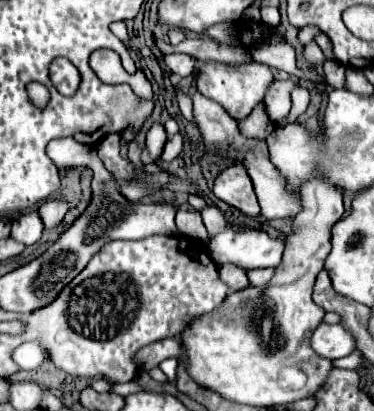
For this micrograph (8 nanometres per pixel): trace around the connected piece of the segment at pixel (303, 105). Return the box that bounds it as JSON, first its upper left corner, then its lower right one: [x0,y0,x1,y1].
[280,86,310,126]

